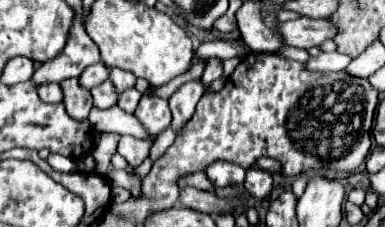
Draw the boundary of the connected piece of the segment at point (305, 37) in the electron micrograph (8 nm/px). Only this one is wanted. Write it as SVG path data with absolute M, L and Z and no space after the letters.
M298 17L294 21L286 21L278 25L286 45L290 47L318 47L328 39L334 39L338 33L336 23L330 19L308 19L308 17Z

